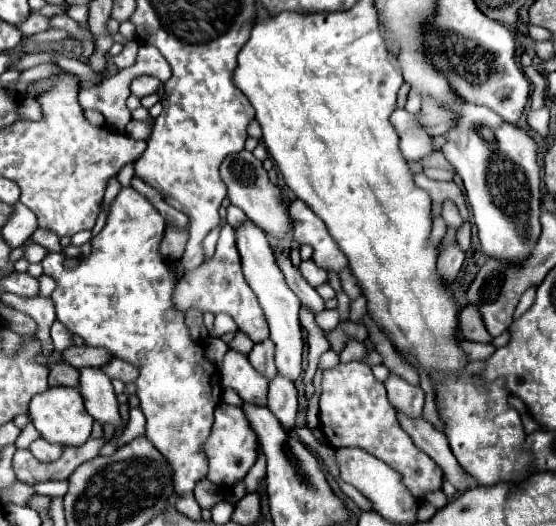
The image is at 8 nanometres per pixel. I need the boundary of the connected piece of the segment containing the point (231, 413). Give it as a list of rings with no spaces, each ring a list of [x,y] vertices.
[[[221,402],[215,408],[215,422],[213,422],[213,428],[211,428],[207,442],[203,442],[203,450],[205,450],[207,462],[209,462],[207,480],[211,484],[215,484],[217,488],[233,488],[235,484],[239,484],[247,476],[251,466],[257,462],[259,442],[255,438],[253,428],[245,420],[245,414],[237,406]]]

